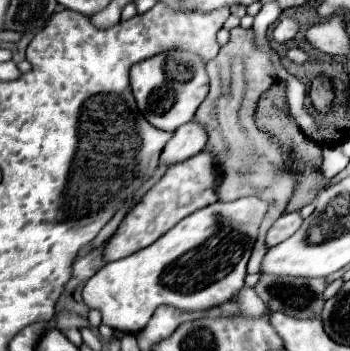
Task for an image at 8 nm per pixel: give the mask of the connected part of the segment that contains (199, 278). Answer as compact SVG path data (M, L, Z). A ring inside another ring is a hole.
M257 196L239 198L233 202L215 202L207 208L183 218L175 228L161 236L155 244L123 258L105 264L83 288L83 300L89 308L97 308L103 314L103 324L121 332L141 332L159 304L169 304L181 310L203 310L219 306L233 298L233 294L245 284L245 270L251 250L255 246L261 220L267 212L267 202Z

